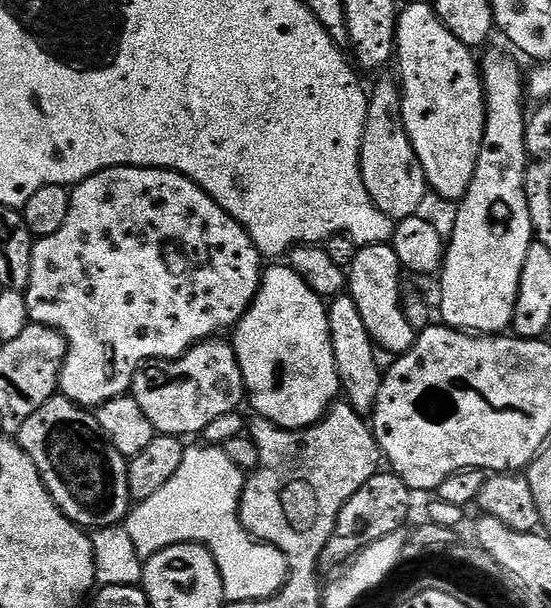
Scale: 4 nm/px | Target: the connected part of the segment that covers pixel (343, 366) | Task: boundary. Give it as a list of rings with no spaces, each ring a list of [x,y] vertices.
[[[345,292],[336,295],[327,303],[330,320],[330,336],[334,348],[336,371],[340,377],[340,389],[347,405],[353,406],[359,414],[371,415],[378,400],[380,385],[384,379],[382,365],[376,359],[377,347],[372,341],[370,332],[362,320],[362,312],[358,312],[358,304],[354,304],[351,294]]]

